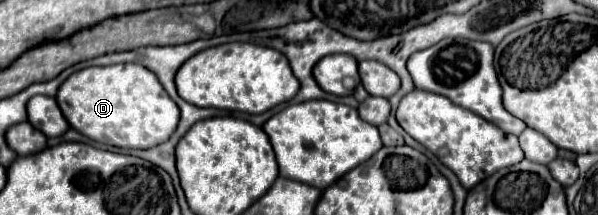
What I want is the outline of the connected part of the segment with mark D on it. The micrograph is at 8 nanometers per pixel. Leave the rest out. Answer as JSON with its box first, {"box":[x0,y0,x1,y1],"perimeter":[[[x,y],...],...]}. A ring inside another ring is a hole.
{"box":[55,63,179,147],"perimeter":[[[139,63],[85,67],[59,87],[55,99],[73,129],[111,147],[155,147],[167,141],[179,123],[177,105],[171,101],[157,75]]]}

